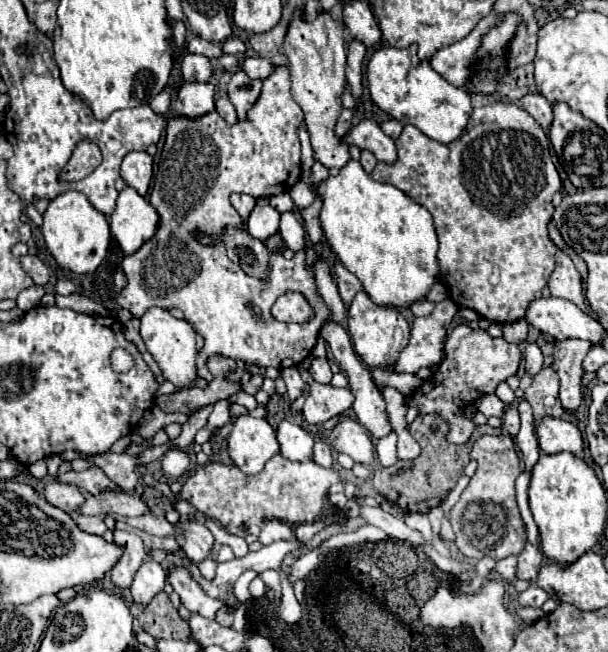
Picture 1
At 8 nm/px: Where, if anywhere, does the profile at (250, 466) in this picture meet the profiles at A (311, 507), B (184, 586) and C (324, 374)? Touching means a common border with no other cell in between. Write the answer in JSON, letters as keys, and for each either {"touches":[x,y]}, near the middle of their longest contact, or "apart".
{"A":{"touches":[259,470]},"B":"apart","C":"apart"}

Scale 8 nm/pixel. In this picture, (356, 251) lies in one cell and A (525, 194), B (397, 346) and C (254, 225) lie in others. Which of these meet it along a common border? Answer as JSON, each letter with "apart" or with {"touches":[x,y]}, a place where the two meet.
{"A":{"touches":[424,208]},"B":{"touches":[380,304]},"C":"apart"}

